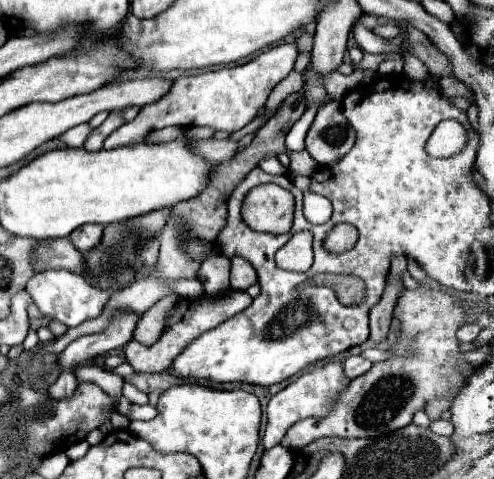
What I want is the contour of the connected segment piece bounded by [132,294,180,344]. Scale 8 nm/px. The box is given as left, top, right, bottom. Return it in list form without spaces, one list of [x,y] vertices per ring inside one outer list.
[[[172,294],[168,298],[162,298],[158,304],[154,304],[148,312],[144,312],[134,328],[134,340],[138,340],[140,344],[152,344],[162,328],[164,328],[164,312],[170,308],[170,306],[176,306],[180,302],[180,296],[178,294]]]

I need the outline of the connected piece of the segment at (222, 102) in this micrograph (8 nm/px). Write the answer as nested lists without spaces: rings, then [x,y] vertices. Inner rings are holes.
[[[280,44],[272,46],[270,50],[262,52],[260,56],[242,66],[220,68],[216,72],[206,72],[198,76],[182,76],[172,84],[170,92],[164,98],[144,106],[132,122],[126,122],[118,130],[114,130],[104,140],[104,150],[144,142],[144,136],[150,130],[164,126],[210,126],[214,130],[236,132],[254,120],[258,110],[266,104],[272,88],[294,70],[296,56],[296,44]]]

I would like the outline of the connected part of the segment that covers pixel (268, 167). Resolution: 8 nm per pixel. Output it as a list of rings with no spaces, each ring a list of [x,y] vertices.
[[[264,156],[258,164],[264,172],[270,172],[270,174],[284,174],[284,166],[278,162],[276,156]]]

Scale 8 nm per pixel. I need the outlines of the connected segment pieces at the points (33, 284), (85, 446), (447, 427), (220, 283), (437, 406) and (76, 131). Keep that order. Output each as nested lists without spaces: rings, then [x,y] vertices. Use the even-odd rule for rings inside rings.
[[[46,270],[46,272],[34,274],[30,278],[26,290],[32,296],[34,304],[38,306],[38,310],[42,312],[44,318],[58,320],[58,322],[62,322],[66,326],[78,326],[84,320],[96,318],[102,312],[108,298],[110,298],[108,292],[92,288],[84,278],[80,278],[78,274],[68,272],[68,270]]]
[[[82,440],[70,446],[70,448],[68,448],[65,453],[69,457],[69,459],[73,461],[84,456],[89,448],[90,445],[88,444],[88,442],[86,440]]]
[[[434,420],[432,426],[430,426],[430,430],[432,430],[434,434],[438,434],[438,436],[452,436],[454,426],[452,426],[450,420]]]
[[[212,254],[210,258],[206,258],[200,266],[198,272],[198,280],[204,286],[204,292],[222,292],[226,290],[228,284],[228,276],[230,276],[230,260],[224,254]]]
[[[439,398],[426,404],[424,411],[430,419],[439,419],[441,411],[445,411],[450,408],[450,398]]]
[[[78,124],[74,128],[70,128],[68,132],[64,132],[60,136],[60,140],[66,144],[66,146],[72,146],[72,148],[78,148],[78,146],[84,146],[86,138],[92,134],[92,126],[90,124]]]

